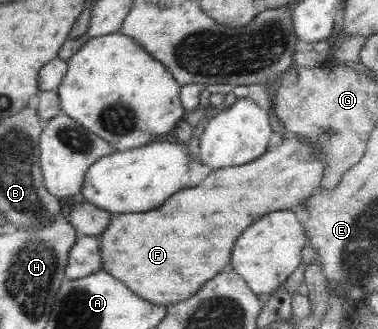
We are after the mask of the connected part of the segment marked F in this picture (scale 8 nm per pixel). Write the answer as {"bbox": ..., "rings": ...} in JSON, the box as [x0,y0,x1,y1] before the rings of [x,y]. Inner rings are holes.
{"bbox":[98,138,325,306],"rings":[[[283,138],[281,144],[267,149],[254,161],[239,166],[212,169],[200,185],[175,192],[163,202],[159,210],[114,213],[103,234],[98,236],[102,270],[107,270],[107,274],[121,280],[143,300],[156,305],[166,306],[191,298],[206,281],[229,268],[235,240],[249,225],[275,210],[291,210],[303,206],[303,203],[317,192],[325,164],[317,160],[315,150],[305,142],[307,140],[301,138]]]}

